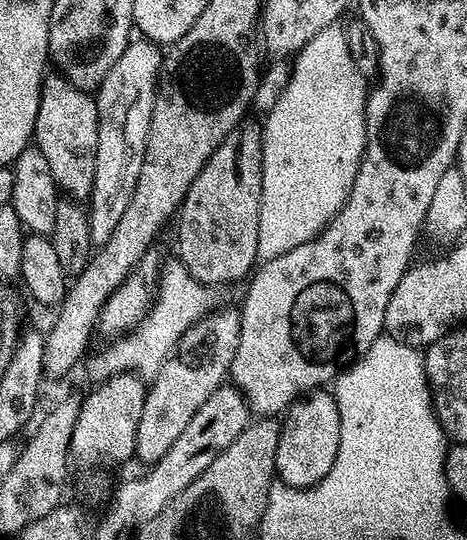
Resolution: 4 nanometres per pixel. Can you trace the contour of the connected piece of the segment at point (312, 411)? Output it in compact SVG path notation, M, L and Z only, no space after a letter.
M326 389L308 391L286 408L280 426L282 432L274 458L277 478L289 487L311 487L319 483L328 475L328 469L332 469L340 449L340 409L337 399Z

